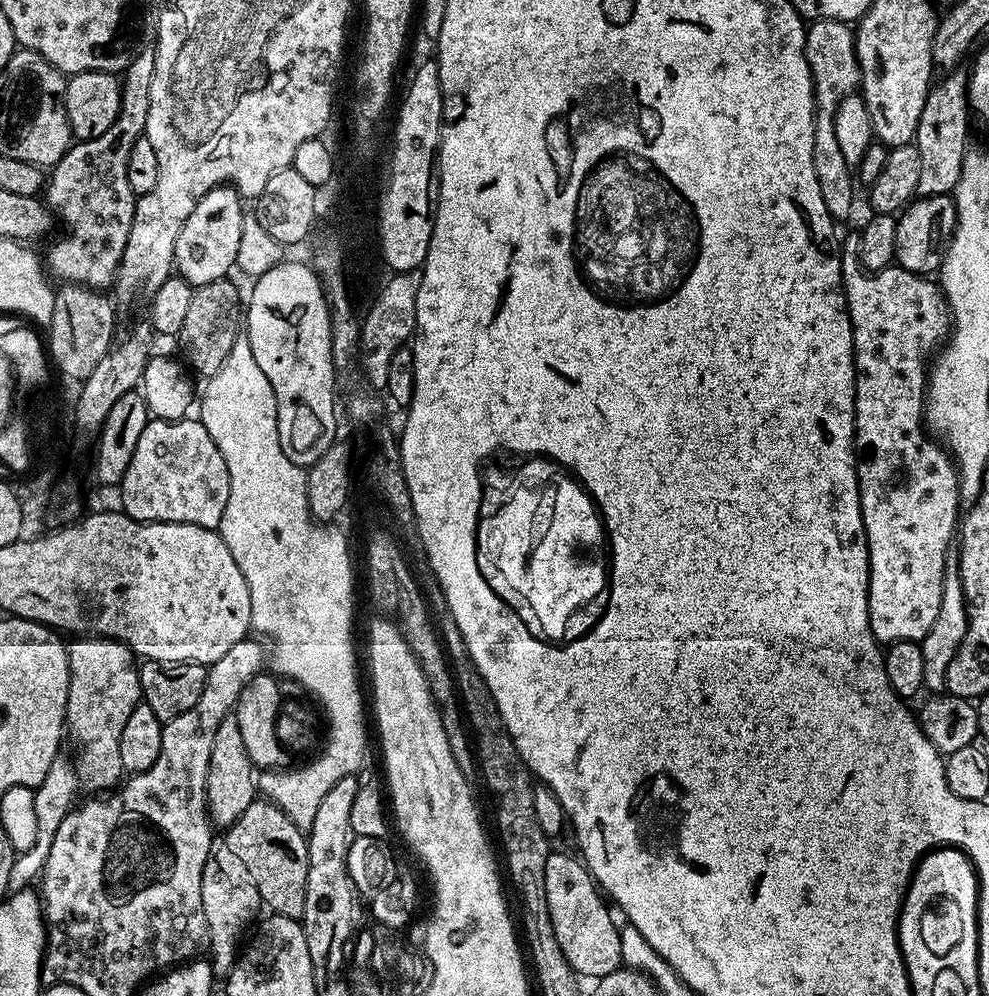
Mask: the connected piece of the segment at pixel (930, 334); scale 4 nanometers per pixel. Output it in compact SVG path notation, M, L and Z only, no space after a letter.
M852 234L845 240L843 237L839 250L840 273L844 279L844 296L848 300L848 313L852 323L852 355L856 366L856 397L854 398L856 438L854 443L858 449L856 477L860 483L860 509L862 510L862 522L868 539L868 617L870 618L870 630L874 634L874 638L884 646L897 644L898 642L910 642L911 640L922 642L930 634L930 630L938 618L938 610L942 606L946 575L944 563L948 560L948 543L951 540L953 543L958 532L958 521L962 516L960 473L957 472L951 455L931 435L926 434L926 421L924 419L929 374L926 360L924 364L924 355L932 351L932 353L935 353L947 341L952 331L952 313L948 307L948 299L940 291L940 285L935 279L899 266L889 266L883 268L880 272L869 272L867 268L864 268L860 261L859 235Z

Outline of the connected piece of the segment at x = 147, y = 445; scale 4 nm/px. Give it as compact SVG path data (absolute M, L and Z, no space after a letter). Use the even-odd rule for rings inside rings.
M152 418L138 437L134 458L130 458L130 466L126 466L126 474L119 482L118 491L119 507L135 520L147 524L193 524L216 530L222 522L222 514L226 514L226 502L230 502L230 470L226 470L226 458L222 458L222 450L218 450L214 438L210 438L199 418Z

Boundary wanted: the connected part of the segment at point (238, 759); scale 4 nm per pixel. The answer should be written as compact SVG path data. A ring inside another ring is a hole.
M235 715L222 718L222 726L218 726L214 734L214 746L210 749L210 770L206 774L206 798L208 818L220 830L227 830L234 821L242 818L246 806L258 799L258 776L250 762L250 754L246 754L246 742L242 742Z

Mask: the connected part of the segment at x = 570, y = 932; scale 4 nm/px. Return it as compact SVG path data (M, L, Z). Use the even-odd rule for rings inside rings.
M549 851L546 858L546 906L554 926L554 938L558 938L566 962L581 977L599 978L621 967L621 929L612 921L613 909L606 903L587 864L573 856Z

